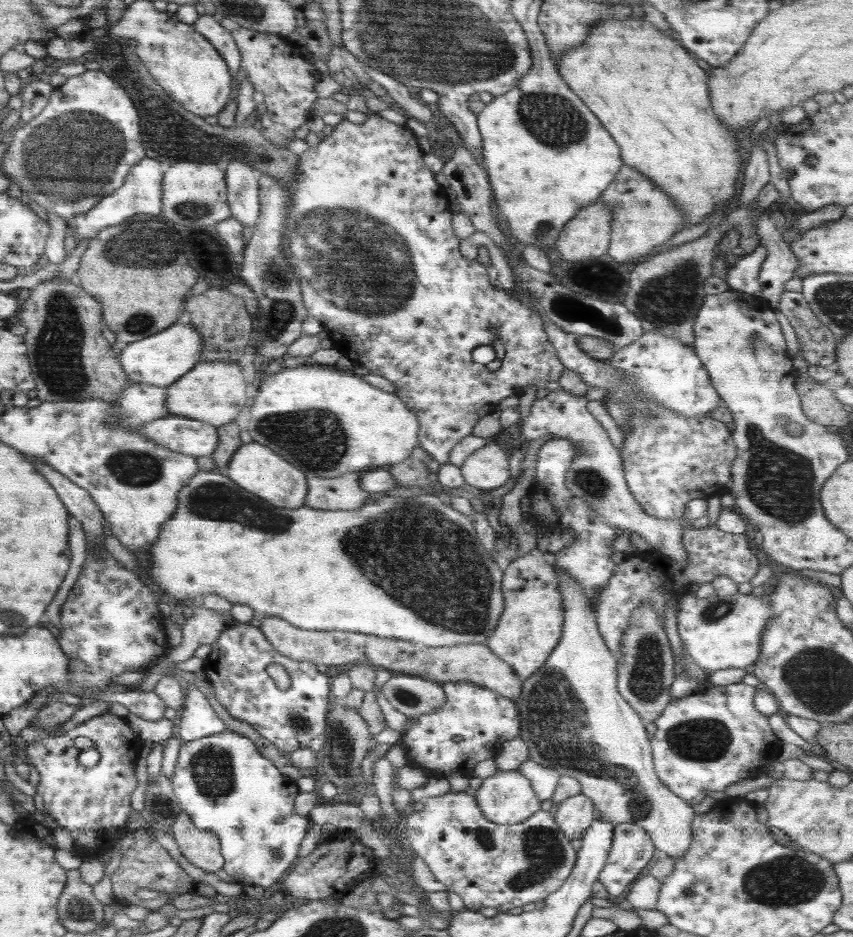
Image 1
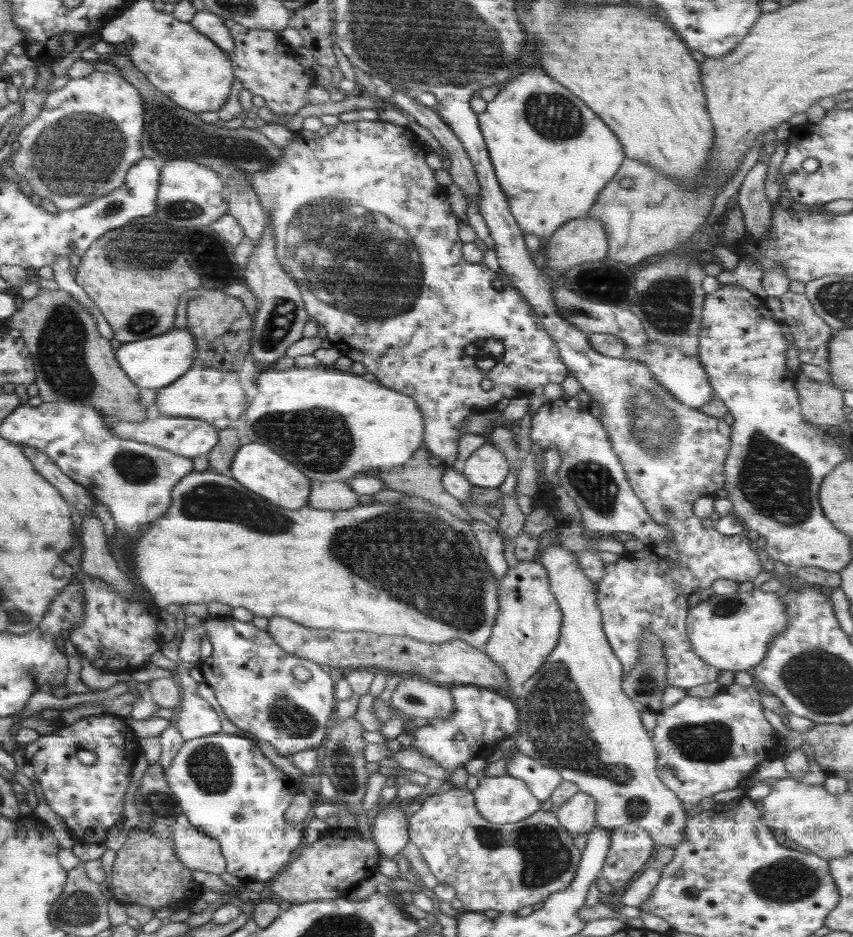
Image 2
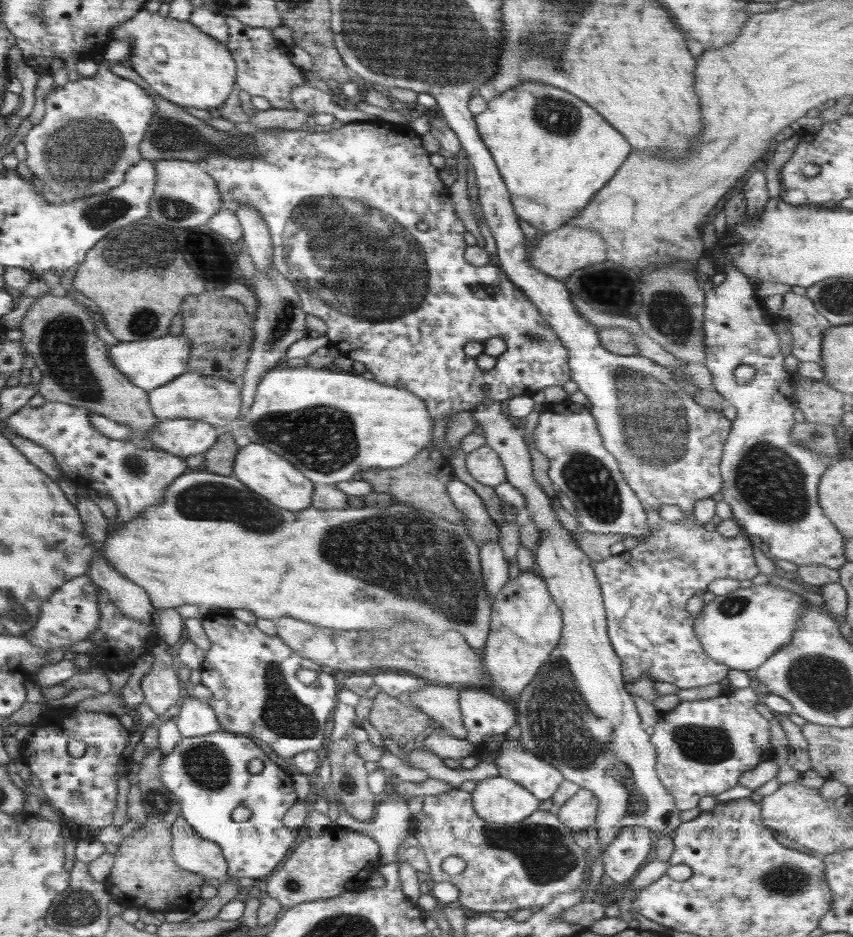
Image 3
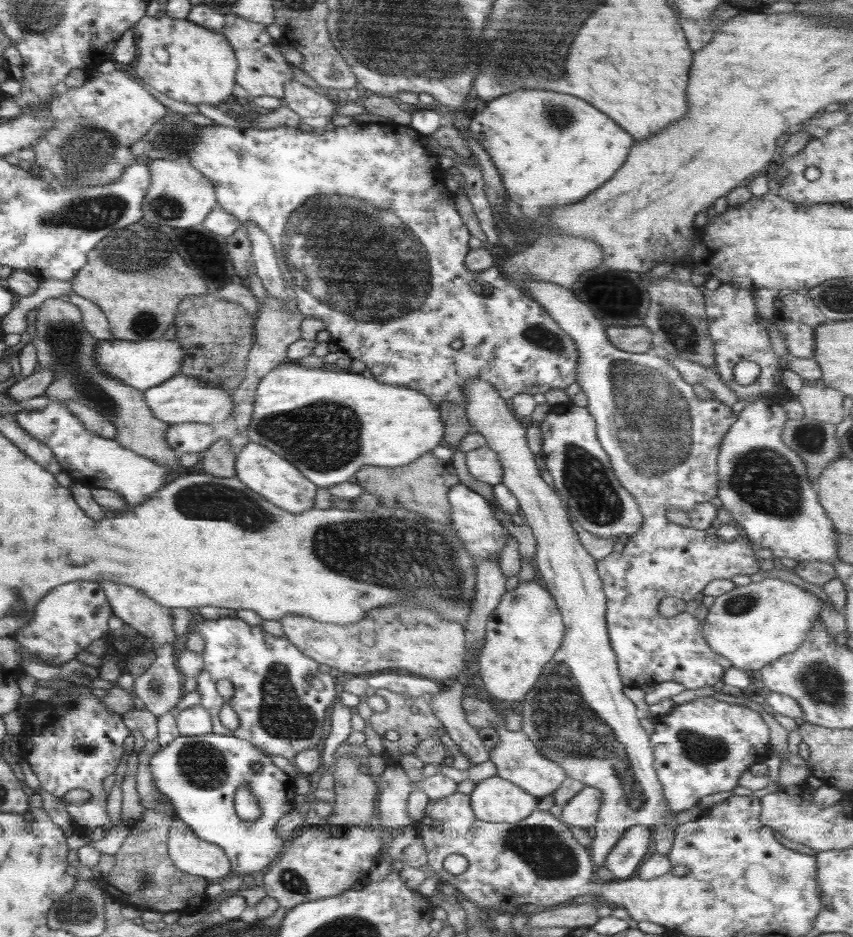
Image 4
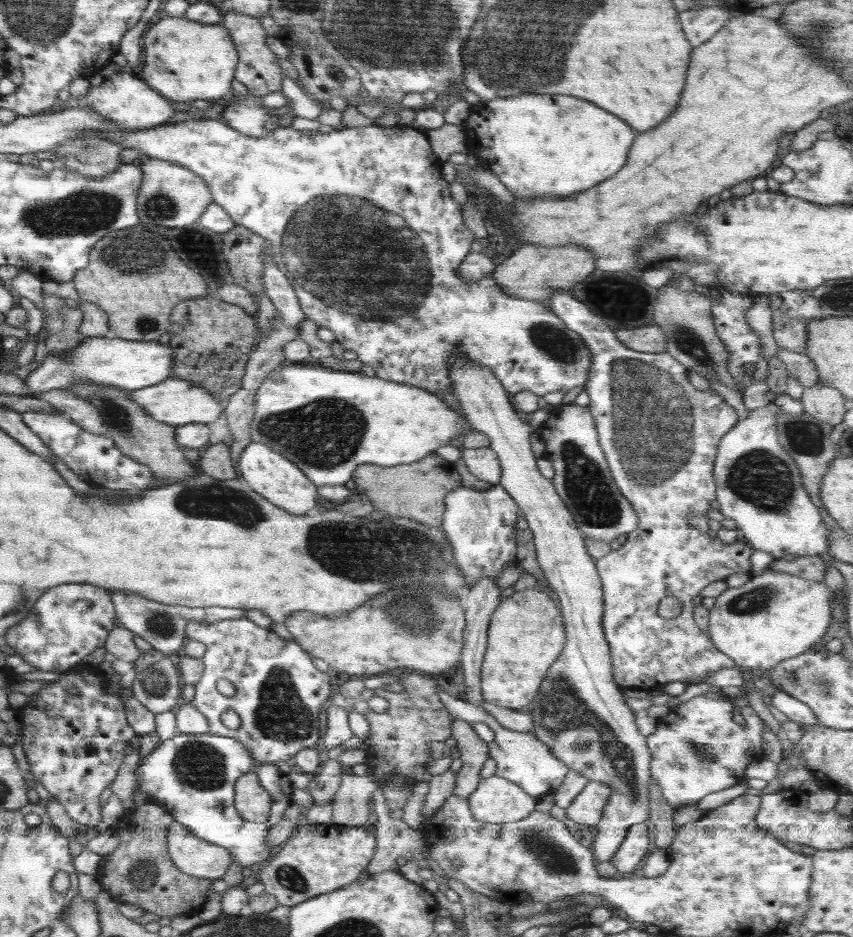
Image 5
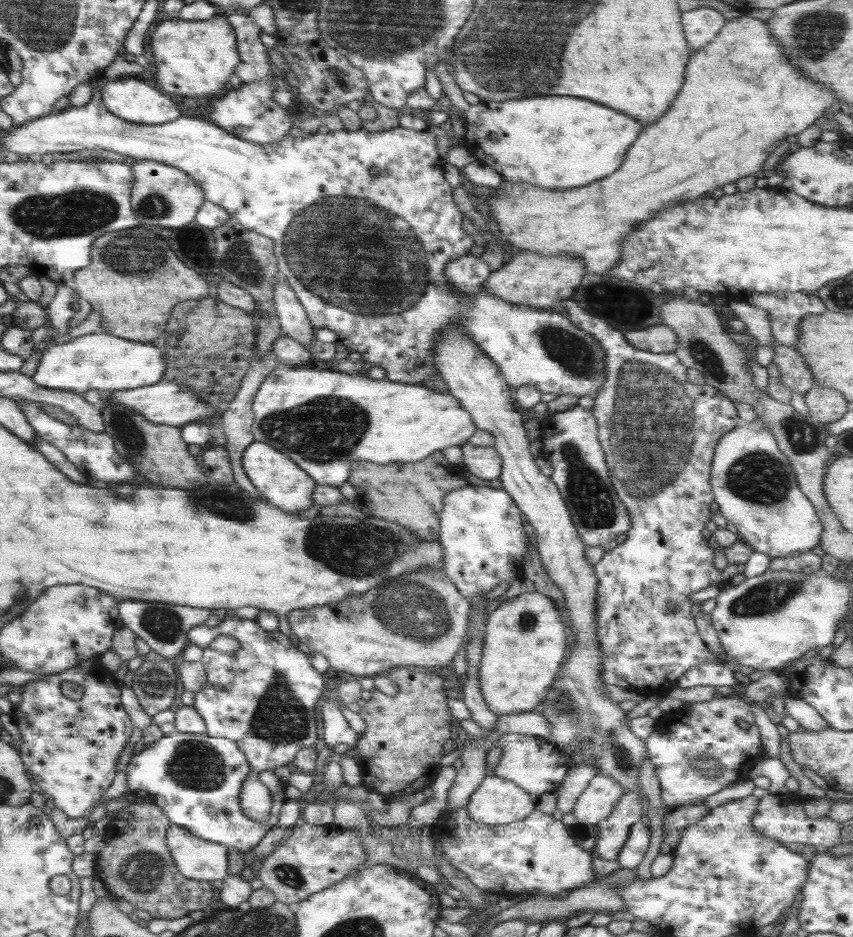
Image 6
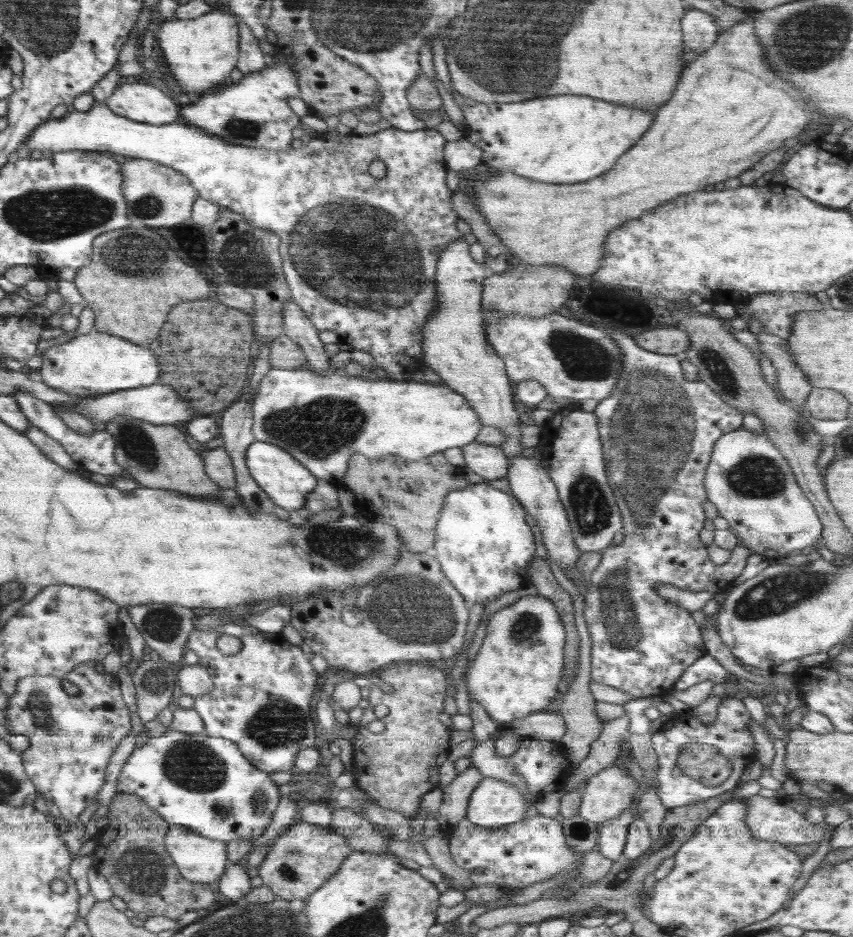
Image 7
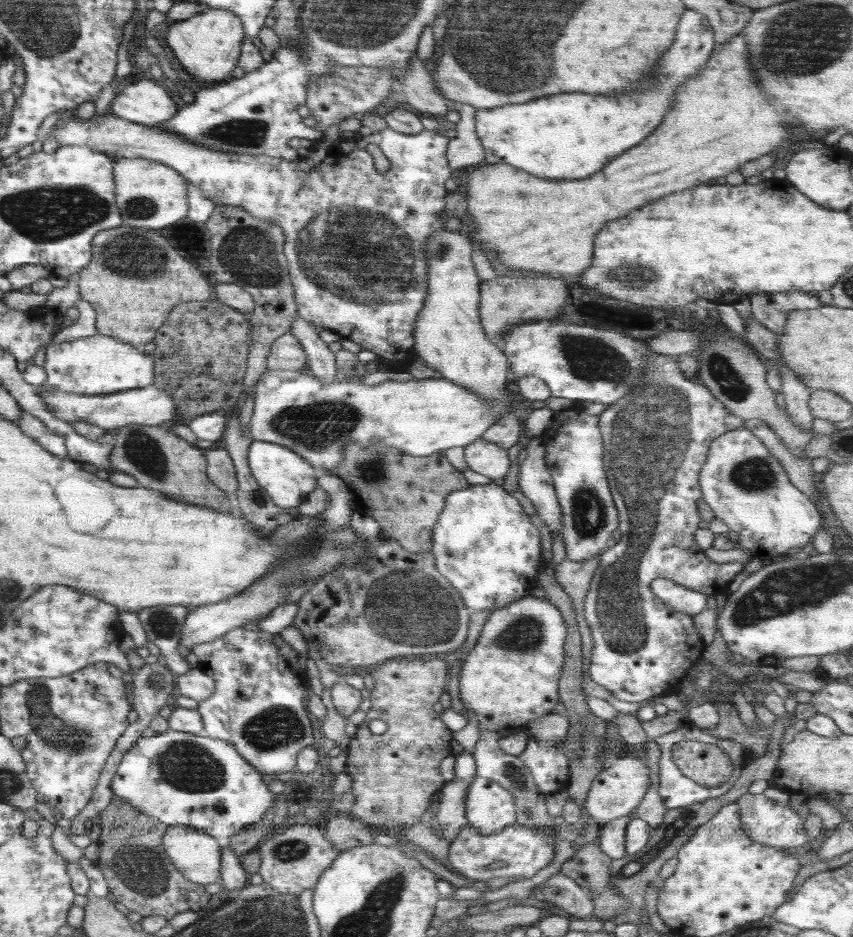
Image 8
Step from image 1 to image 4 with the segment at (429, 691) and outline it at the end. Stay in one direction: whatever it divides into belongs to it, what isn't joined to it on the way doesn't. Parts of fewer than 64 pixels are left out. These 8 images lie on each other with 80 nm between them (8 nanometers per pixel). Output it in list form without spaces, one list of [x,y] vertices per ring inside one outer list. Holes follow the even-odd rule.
[[[456,679],[440,693],[432,696],[430,708],[442,722],[450,738],[460,747],[462,755],[470,761],[471,767],[489,760],[489,747],[482,743],[479,733],[468,724],[463,711],[463,679]]]

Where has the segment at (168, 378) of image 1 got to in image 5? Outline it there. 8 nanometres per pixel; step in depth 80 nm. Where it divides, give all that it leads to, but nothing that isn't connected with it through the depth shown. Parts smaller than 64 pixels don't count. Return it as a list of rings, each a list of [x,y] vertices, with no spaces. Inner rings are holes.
[[[111,335],[103,338],[87,338],[78,349],[67,353],[50,353],[24,380],[27,396],[30,393],[48,393],[56,389],[68,389],[79,382],[94,382],[102,386],[115,386],[135,391],[158,385],[172,376],[174,350],[156,341],[130,341]]]

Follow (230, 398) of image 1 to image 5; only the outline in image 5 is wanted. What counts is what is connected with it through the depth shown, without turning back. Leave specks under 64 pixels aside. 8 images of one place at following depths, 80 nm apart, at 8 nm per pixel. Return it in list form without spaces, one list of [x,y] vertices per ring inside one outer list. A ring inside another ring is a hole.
[[[170,376],[158,385],[131,391],[132,399],[138,402],[152,418],[168,425],[187,425],[188,423],[208,424],[214,422],[222,414],[222,401],[206,387],[190,384],[186,380]]]

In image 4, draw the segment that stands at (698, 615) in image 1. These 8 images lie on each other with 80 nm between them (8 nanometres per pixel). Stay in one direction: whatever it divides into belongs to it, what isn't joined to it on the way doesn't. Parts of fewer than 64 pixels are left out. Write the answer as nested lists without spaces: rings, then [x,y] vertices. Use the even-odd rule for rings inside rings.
[[[764,578],[760,582],[736,587],[730,592],[715,597],[704,620],[701,631],[708,646],[733,664],[737,669],[757,672],[763,666],[794,652],[820,619],[822,601],[808,590],[778,578]]]

